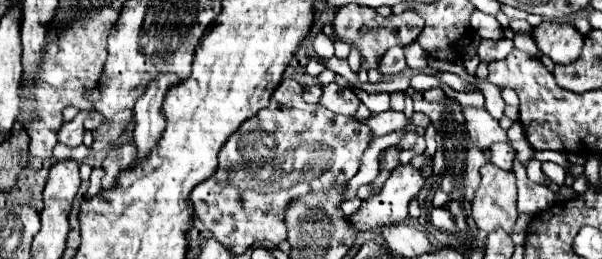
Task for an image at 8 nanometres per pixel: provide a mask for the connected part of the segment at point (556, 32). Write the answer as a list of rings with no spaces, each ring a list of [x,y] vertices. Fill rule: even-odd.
[[[542,21],[534,27],[534,39],[544,55],[562,65],[574,63],[584,47],[584,35],[570,23],[558,21]]]

